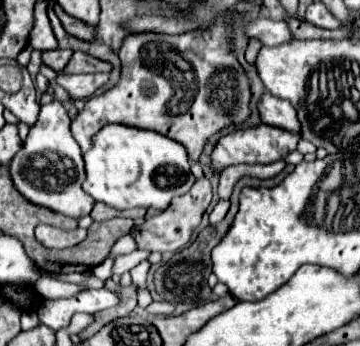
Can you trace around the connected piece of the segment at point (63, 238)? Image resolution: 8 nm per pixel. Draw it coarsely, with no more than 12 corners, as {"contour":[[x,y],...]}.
{"contour":[[38,225],[36,239],[48,249],[82,243],[87,230]]}

